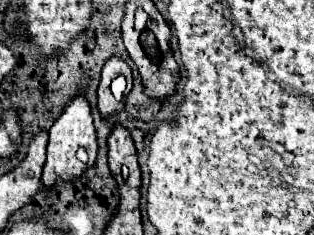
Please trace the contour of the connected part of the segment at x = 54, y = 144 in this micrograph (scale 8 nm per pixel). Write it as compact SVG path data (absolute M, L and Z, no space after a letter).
M78 93L72 97L72 101L64 107L60 117L54 121L50 127L50 141L48 141L48 157L42 173L42 183L44 187L52 187L56 183L68 181L68 179L78 179L82 171L96 161L96 133L92 125L92 109L84 93Z

